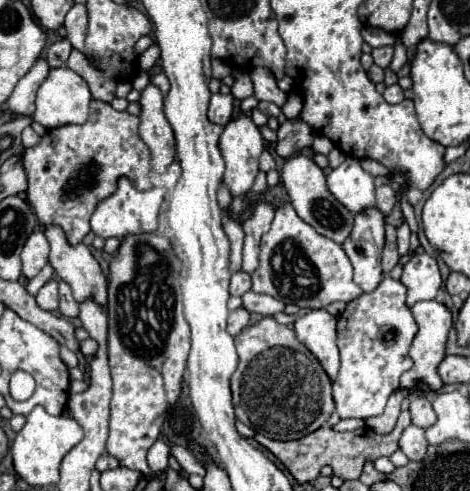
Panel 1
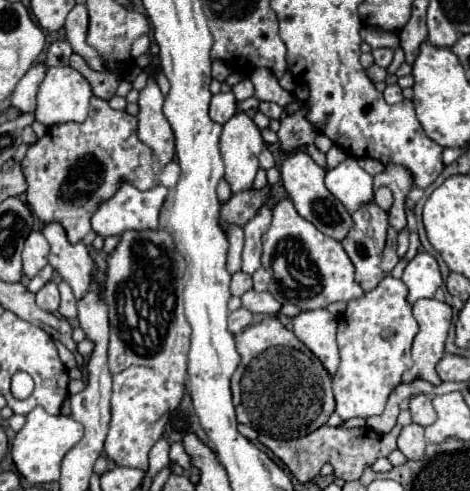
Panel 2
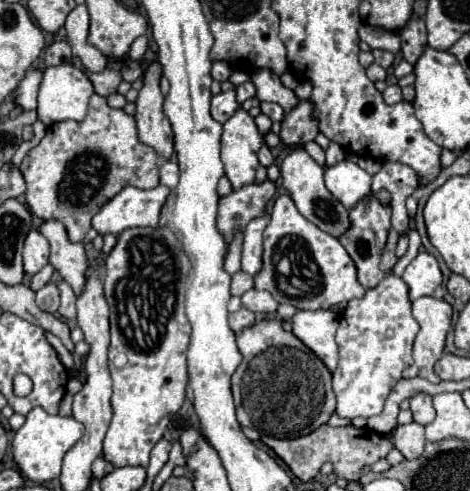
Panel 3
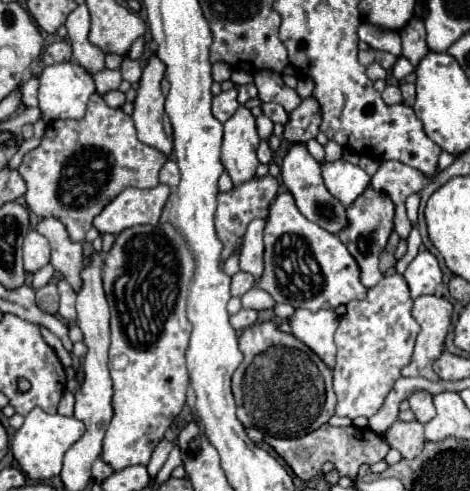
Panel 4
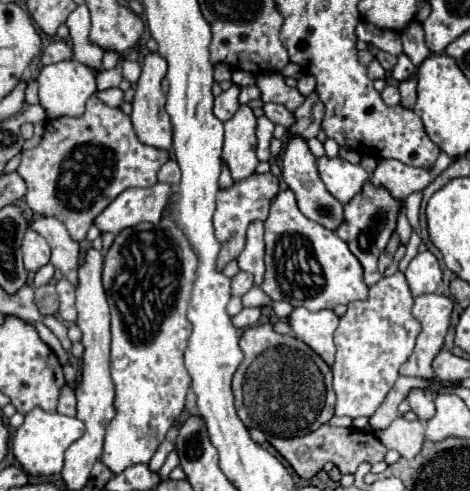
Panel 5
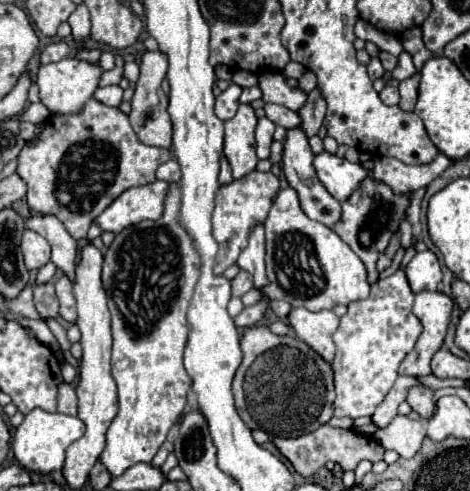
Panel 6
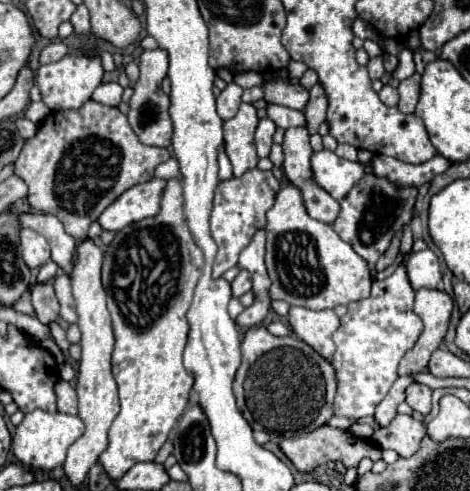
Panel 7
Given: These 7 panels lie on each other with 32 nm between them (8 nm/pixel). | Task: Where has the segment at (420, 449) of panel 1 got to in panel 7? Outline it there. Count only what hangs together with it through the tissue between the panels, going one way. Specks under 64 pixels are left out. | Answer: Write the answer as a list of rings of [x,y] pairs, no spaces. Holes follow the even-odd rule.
[[[398,414],[388,426],[378,428],[372,434],[372,440],[380,448],[390,448],[390,450],[396,450],[402,458],[410,458],[418,450],[424,434],[426,430],[422,422],[414,420],[408,414]]]

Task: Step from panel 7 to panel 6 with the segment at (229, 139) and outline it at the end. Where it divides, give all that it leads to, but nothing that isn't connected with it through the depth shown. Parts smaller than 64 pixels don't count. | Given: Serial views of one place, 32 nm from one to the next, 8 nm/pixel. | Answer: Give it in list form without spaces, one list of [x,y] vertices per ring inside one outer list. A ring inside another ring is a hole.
[[[240,104],[234,118],[224,122],[224,154],[232,166],[232,176],[242,178],[258,164],[256,156],[256,114],[250,104]]]

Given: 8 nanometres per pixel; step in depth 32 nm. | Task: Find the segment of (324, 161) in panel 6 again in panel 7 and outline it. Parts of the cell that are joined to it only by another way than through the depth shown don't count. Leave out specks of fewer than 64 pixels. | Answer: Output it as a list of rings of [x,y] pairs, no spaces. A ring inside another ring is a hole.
[[[322,148],[312,154],[310,168],[314,182],[338,202],[350,192],[352,184],[356,184],[356,180],[364,176],[364,166],[360,162],[338,158],[328,148]]]

